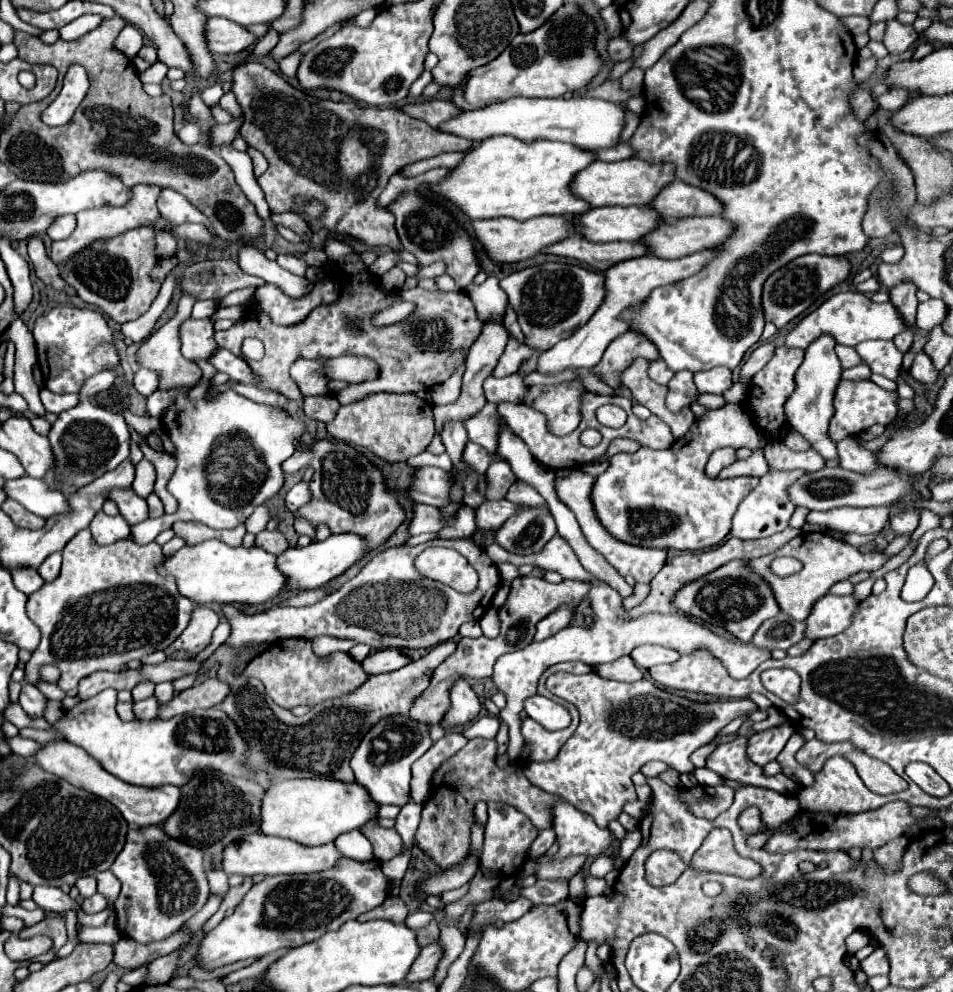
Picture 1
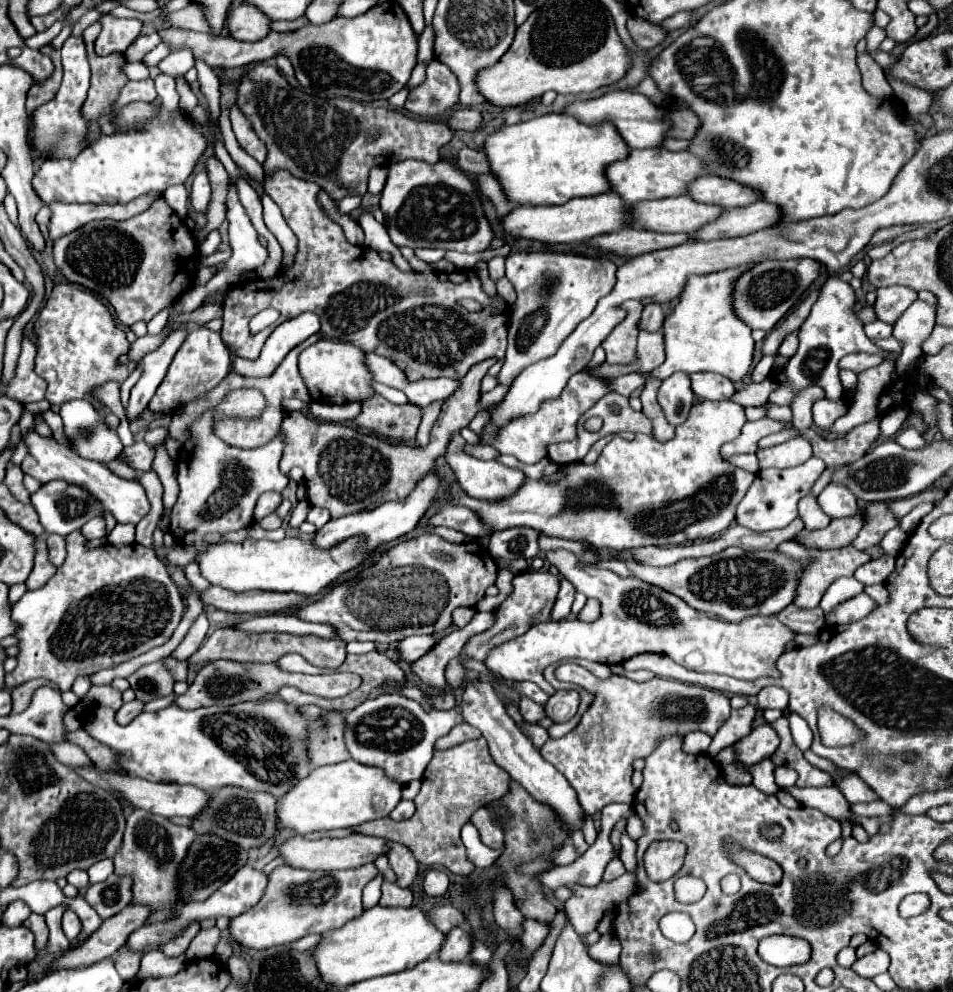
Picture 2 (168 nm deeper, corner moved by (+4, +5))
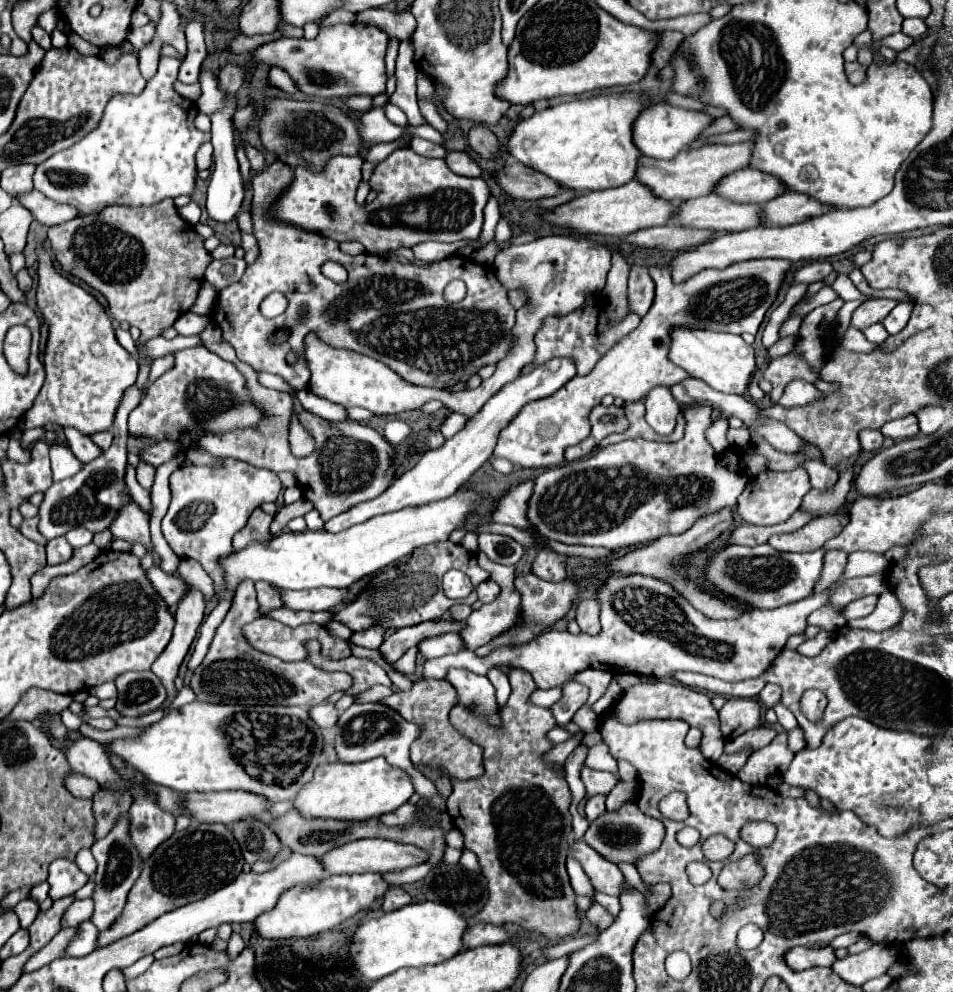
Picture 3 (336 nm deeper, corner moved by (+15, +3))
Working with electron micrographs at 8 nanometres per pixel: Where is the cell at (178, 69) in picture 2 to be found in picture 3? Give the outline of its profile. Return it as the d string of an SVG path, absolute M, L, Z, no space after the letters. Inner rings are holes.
M162 57L156 75L148 81L140 95L122 95L118 93L108 101L100 125L80 139L76 145L52 155L44 163L36 167L34 173L34 187L42 191L56 203L66 203L76 207L82 215L98 213L108 205L128 205L128 207L142 207L142 205L156 205L162 199L174 199L180 195L192 195L196 189L196 161L194 155L204 141L210 141L208 133L196 129L194 119L198 115L196 103L188 101L174 91L174 81L178 77L180 61L172 57Z

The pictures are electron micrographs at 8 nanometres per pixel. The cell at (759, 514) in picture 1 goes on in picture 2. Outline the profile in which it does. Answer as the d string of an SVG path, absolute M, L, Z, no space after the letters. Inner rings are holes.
M811 457L809 461L787 467L787 469L767 469L761 471L755 481L751 483L749 491L737 505L737 523L753 529L753 531L771 531L771 529L781 529L787 527L795 517L797 517L797 503L801 497L809 493L813 483L819 479L819 475L825 471L825 463L817 457Z

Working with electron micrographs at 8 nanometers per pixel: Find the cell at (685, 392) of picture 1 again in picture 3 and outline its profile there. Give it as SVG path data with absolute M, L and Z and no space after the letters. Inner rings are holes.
M654 387L644 399L644 405L648 425L660 435L670 435L676 427L676 415L680 413L680 405L672 401L668 387Z

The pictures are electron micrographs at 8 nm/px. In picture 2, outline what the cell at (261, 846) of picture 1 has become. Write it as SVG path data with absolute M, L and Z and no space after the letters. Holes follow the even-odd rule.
M349 835L343 839L333 839L333 837L321 837L317 841L309 841L305 837L289 837L279 845L279 857L289 865L289 867L299 867L299 869L309 869L309 871L335 871L335 869L351 869L351 867L361 867L365 863L375 861L377 855L385 853L385 839L379 837L367 837L367 835Z

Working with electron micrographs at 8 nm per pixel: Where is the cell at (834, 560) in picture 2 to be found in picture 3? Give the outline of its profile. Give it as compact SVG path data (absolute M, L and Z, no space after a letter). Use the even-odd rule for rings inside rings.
M828 551L826 553L824 571L816 585L816 593L822 593L826 587L830 587L834 581L838 581L838 577L842 575L842 571L846 567L846 559L848 559L848 555L844 551Z

